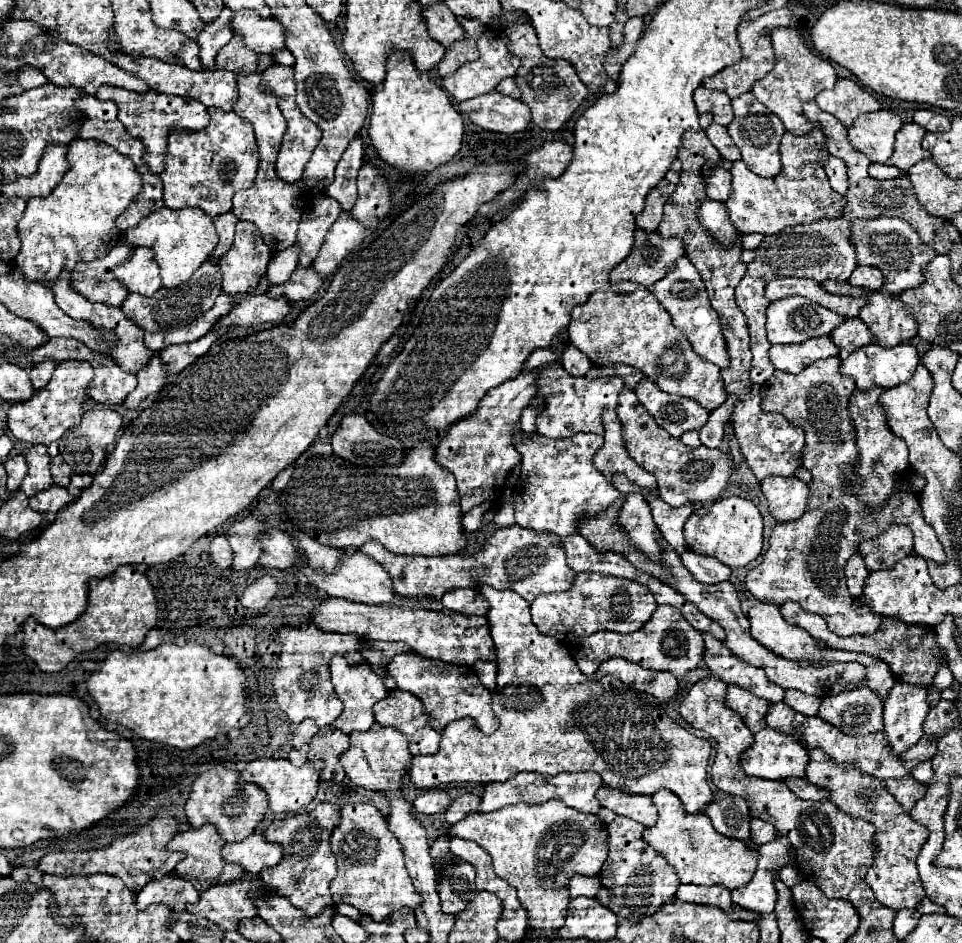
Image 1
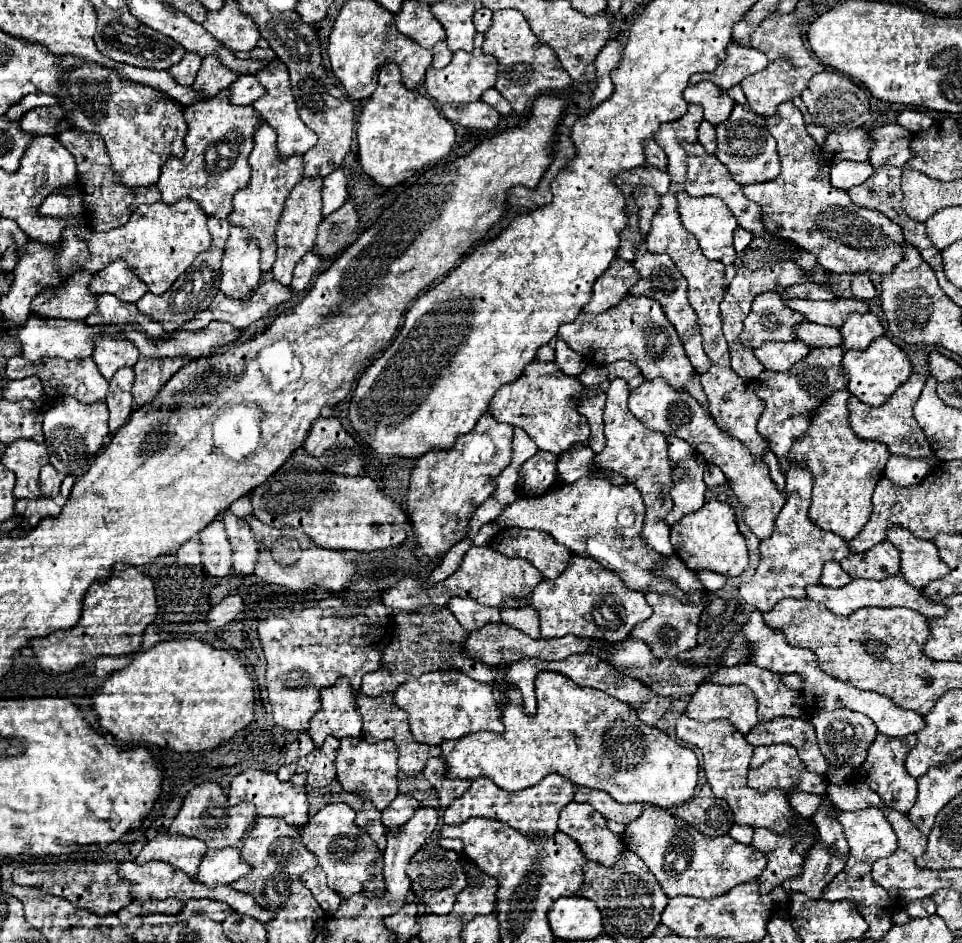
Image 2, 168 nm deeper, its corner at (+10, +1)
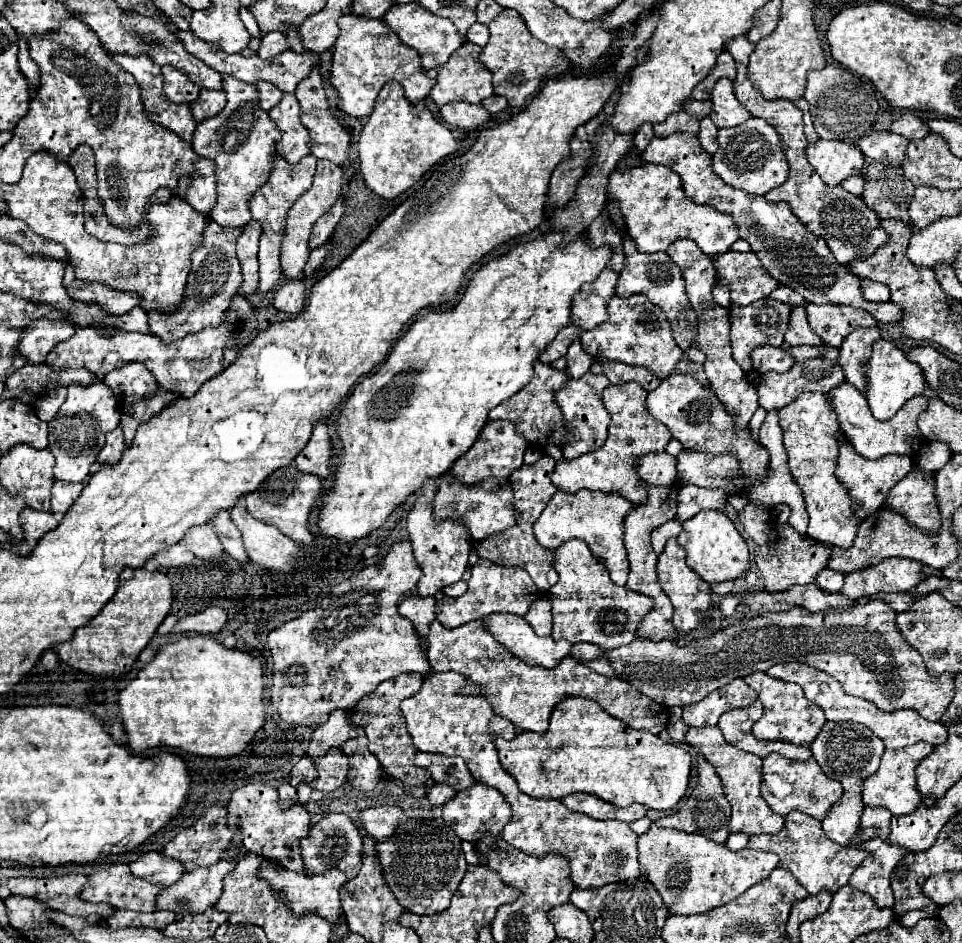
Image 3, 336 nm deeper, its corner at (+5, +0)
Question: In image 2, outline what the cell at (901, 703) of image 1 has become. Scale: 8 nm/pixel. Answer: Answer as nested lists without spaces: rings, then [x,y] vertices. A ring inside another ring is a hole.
[[[882,733],[876,735],[876,741],[872,743],[868,751],[868,759],[864,761],[862,769],[858,771],[858,781],[862,785],[868,785],[872,791],[876,791],[882,799],[882,803],[894,811],[908,813],[912,805],[916,803],[916,779],[908,775],[904,763],[910,753],[910,749],[916,745],[916,735],[912,737],[884,737]]]

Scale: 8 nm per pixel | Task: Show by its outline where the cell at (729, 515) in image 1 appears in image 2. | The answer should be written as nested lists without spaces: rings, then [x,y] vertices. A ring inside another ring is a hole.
[[[708,501],[702,509],[684,515],[676,525],[672,525],[670,541],[676,555],[692,571],[714,571],[726,577],[736,577],[748,567],[746,539],[740,535],[734,509],[728,503]]]

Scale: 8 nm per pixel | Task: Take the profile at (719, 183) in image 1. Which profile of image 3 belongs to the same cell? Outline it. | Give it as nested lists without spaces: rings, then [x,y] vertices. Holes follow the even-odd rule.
[[[673,134],[667,138],[653,138],[645,152],[641,154],[645,162],[663,164],[675,170],[681,176],[685,194],[697,204],[711,204],[721,212],[729,212],[735,218],[739,228],[739,238],[751,242],[753,252],[761,260],[761,264],[769,270],[773,278],[781,284],[797,290],[805,300],[813,304],[847,304],[855,308],[867,310],[879,322],[899,322],[901,310],[893,302],[873,304],[861,296],[859,278],[849,272],[849,268],[841,266],[827,244],[817,238],[815,234],[807,232],[805,226],[793,216],[791,208],[785,202],[773,204],[767,202],[763,196],[755,196],[737,188],[727,186],[713,174],[713,158],[709,152],[701,150],[697,136],[691,134]]]

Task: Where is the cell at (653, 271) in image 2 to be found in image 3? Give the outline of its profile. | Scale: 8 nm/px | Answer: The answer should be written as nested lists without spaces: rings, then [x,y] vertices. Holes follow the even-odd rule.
[[[625,238],[625,252],[627,252],[627,266],[621,272],[621,278],[617,284],[617,296],[629,298],[633,294],[645,294],[653,304],[665,310],[673,326],[673,338],[677,346],[687,354],[687,358],[697,364],[705,364],[705,354],[697,350],[697,318],[693,308],[689,306],[687,294],[685,294],[685,280],[681,278],[681,270],[677,270],[677,264],[665,252],[645,254],[635,248],[631,250],[629,238]]]

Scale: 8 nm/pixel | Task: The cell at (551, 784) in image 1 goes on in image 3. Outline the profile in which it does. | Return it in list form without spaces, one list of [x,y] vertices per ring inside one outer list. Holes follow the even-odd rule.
[[[475,782],[471,788],[455,794],[455,798],[443,804],[443,820],[447,822],[447,826],[453,828],[453,832],[461,840],[469,842],[475,842],[485,832],[499,834],[503,826],[509,822],[509,818],[511,818],[511,806],[509,802],[505,802],[505,796],[501,796],[499,790],[485,786],[483,782]]]

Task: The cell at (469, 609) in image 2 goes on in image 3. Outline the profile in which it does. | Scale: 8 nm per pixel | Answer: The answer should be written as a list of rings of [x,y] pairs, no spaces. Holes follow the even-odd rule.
[[[489,614],[489,618],[481,620],[497,642],[529,664],[553,668],[571,652],[571,644],[565,640],[553,640],[551,636],[539,638],[521,616]]]

